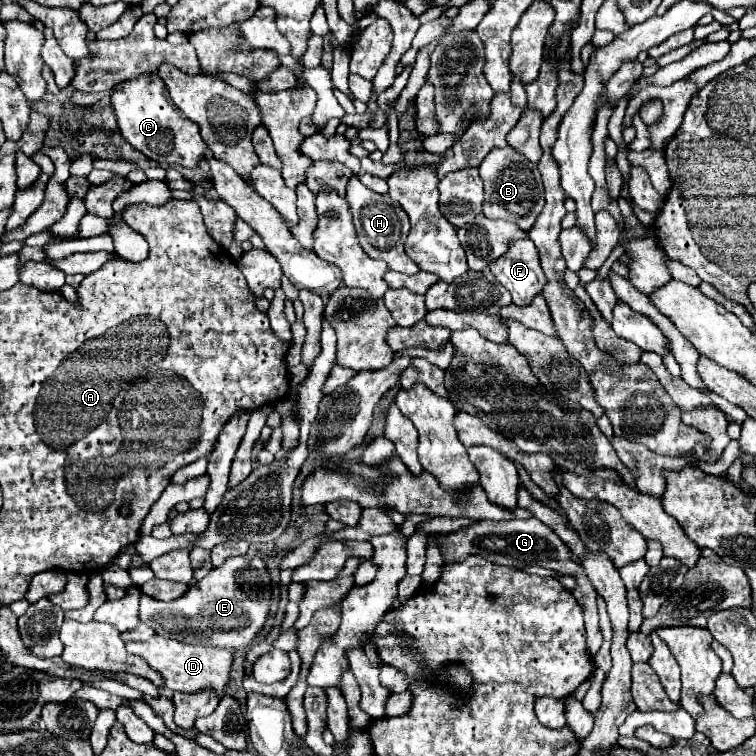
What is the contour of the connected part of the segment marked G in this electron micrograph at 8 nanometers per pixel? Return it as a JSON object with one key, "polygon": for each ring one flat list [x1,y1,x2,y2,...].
{"polygon":[[532,518,532,520,506,520,506,522,476,522,470,528,464,528,460,532,448,534,442,542,442,554,444,554,444,562,460,562,470,554,478,554,484,556,488,562,494,564,504,564,504,566,524,566,524,564,538,564,568,576,576,578,576,588,574,588,574,598,576,602,580,602,580,608,584,612,584,624,586,630,586,650,590,655,596,654,599,650,603,637,598,628,598,608,596,608,596,590,592,588,582,564,572,560,572,552,570,548,540,520]]}

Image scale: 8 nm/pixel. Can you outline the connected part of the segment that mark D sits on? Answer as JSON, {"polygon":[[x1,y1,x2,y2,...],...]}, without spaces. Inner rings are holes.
{"polygon":[[154,634,146,642,126,642,126,650,130,654,142,656,150,668,162,674,166,688,176,692,198,692,202,688,216,688,218,696,222,696,222,688,230,680,230,666,232,666,232,652,224,648,208,648,208,646,192,646,184,644,166,636]]}

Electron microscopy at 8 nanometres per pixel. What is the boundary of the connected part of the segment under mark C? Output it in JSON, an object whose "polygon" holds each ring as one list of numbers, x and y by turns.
{"polygon":[[142,74,112,88,112,108,122,136,150,160,162,166,180,164,186,168,198,166,204,158,206,144,200,136,198,124,188,120,170,100,168,88,158,74]]}

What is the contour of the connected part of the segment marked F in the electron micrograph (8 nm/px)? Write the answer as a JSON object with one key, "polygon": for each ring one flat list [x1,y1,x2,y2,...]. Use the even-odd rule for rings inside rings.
{"polygon":[[530,238,514,240,508,252,490,264,490,270,518,306,528,306,546,284,536,246]]}

